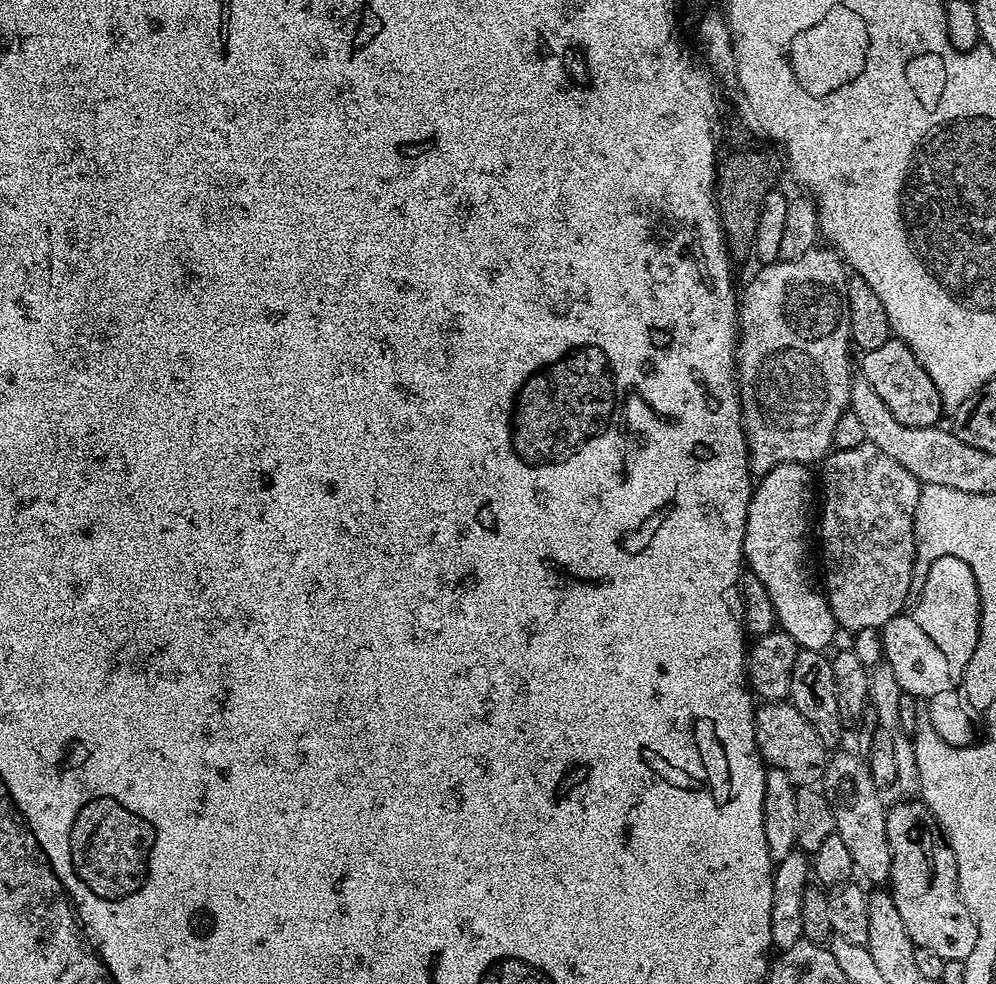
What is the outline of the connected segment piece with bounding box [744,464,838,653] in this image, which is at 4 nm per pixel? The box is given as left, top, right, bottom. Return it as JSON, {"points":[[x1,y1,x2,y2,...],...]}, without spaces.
{"points":[[779,464,774,466,767,472,766,475,759,477,758,483,752,489,752,497,750,498,750,506,746,514,744,526,744,564,747,571,751,575,758,578,758,582,762,582,762,586,766,588,766,594,770,594,770,602,774,602,774,614,776,615,776,623,779,631,790,634,790,638,794,638,794,642,801,649,808,649,814,652,823,653,828,650,832,644,832,639,835,638,836,632,838,633,838,625,834,614,828,605,828,598,824,595,823,591,818,587,818,580,812,577,812,572,808,569,808,531,813,531,814,528,814,512,812,516,812,476,807,467,803,464]]}

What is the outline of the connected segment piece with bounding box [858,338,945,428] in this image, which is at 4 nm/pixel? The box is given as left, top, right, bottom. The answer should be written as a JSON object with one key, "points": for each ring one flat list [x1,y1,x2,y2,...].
{"points":[[890,338,878,346,878,350,863,353,864,361,858,364,862,376,874,390,882,402,890,409,890,414,902,422,902,426,918,426,919,428,934,428,941,423,940,412,945,406,940,401,934,382,930,382,930,374,914,358,912,351,898,339]]}

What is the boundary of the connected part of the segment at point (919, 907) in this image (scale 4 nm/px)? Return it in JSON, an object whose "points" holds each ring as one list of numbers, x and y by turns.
{"points":[[904,798,901,804,896,804,887,809,888,817,886,818,886,838,890,842,890,874,888,875,890,881,890,891,892,894,892,901,894,906,898,906,898,915,902,917,902,922,906,925,906,934,910,934,913,945,922,950,931,950,933,954,938,954,938,958,945,960,962,960,970,954,970,950,974,950,974,942,978,942,978,926,976,919,972,916,972,912,966,906,966,902,960,896,960,887,958,886,958,866,954,854,948,845,948,839,945,838,943,832,940,830,940,825,936,823,934,814,924,803,923,799,915,798,916,800,908,800,912,798]]}

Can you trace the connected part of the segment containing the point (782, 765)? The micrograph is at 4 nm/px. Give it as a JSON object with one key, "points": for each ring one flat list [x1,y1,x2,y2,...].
{"points":[[764,702,756,708,756,745,758,746,760,757,762,757,764,760,765,765,782,770,785,774,787,774,788,777,790,777,790,779,792,779,793,784,797,786,816,786,821,783,823,772,826,770,826,766,830,757,829,749,824,748,822,740,815,732,815,726,813,726,811,722,807,721,806,718,804,718,802,714,795,709,793,704,789,702]]}

